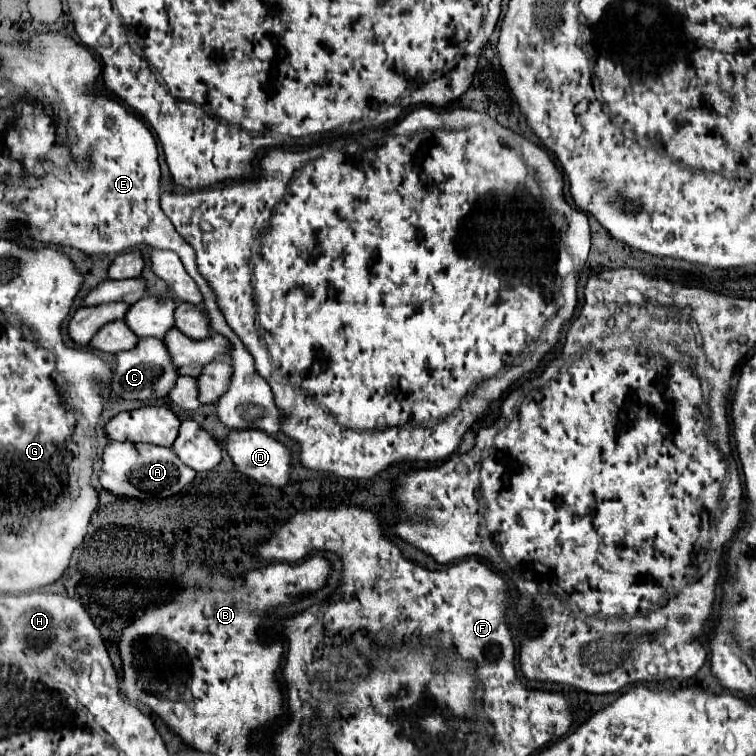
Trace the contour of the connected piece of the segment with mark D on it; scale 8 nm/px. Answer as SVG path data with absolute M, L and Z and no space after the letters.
M234 430L224 440L224 450L232 458L234 466L246 474L248 478L256 480L258 484L270 484L270 486L286 486L290 478L290 450L260 430Z

